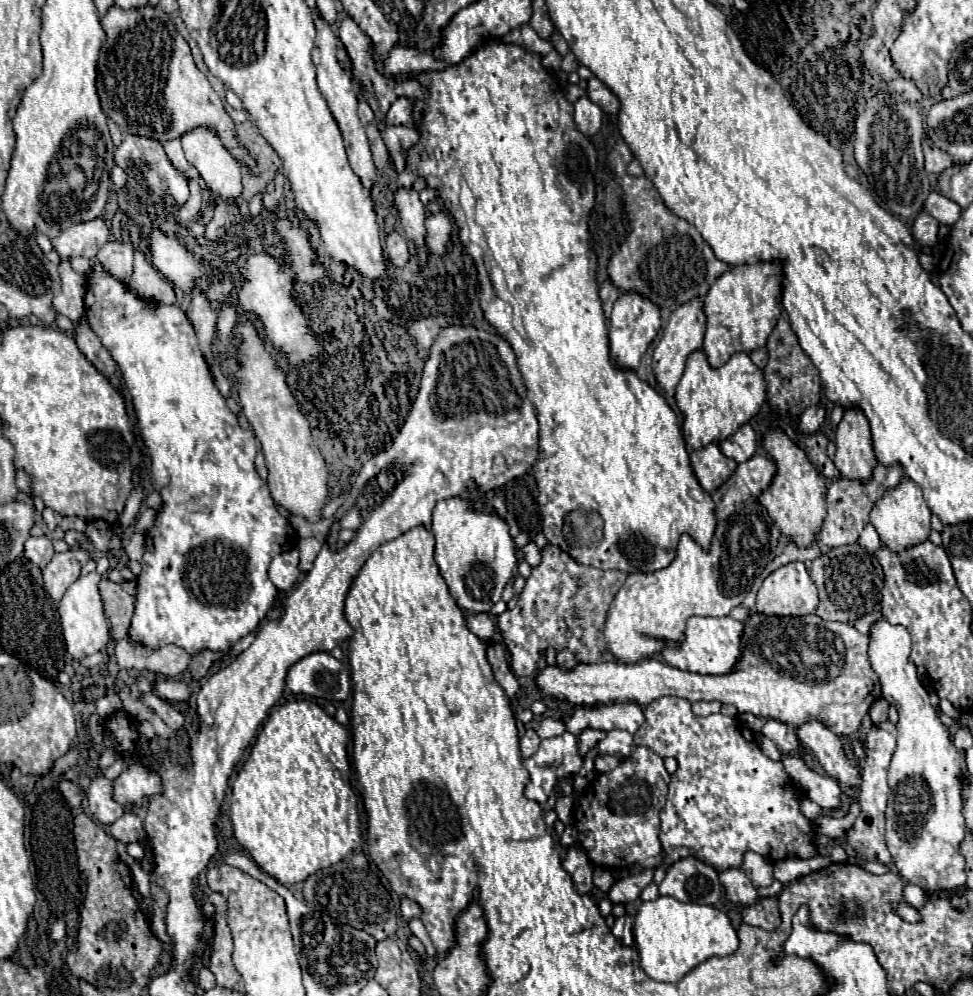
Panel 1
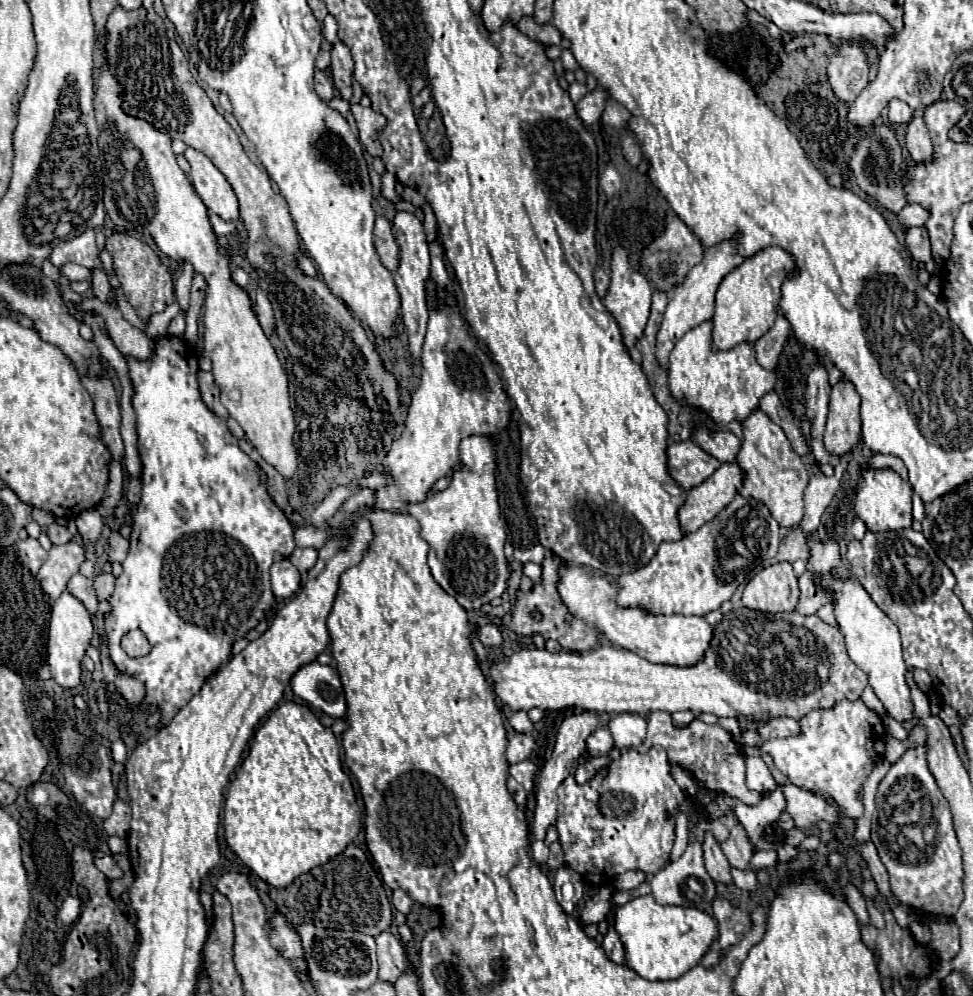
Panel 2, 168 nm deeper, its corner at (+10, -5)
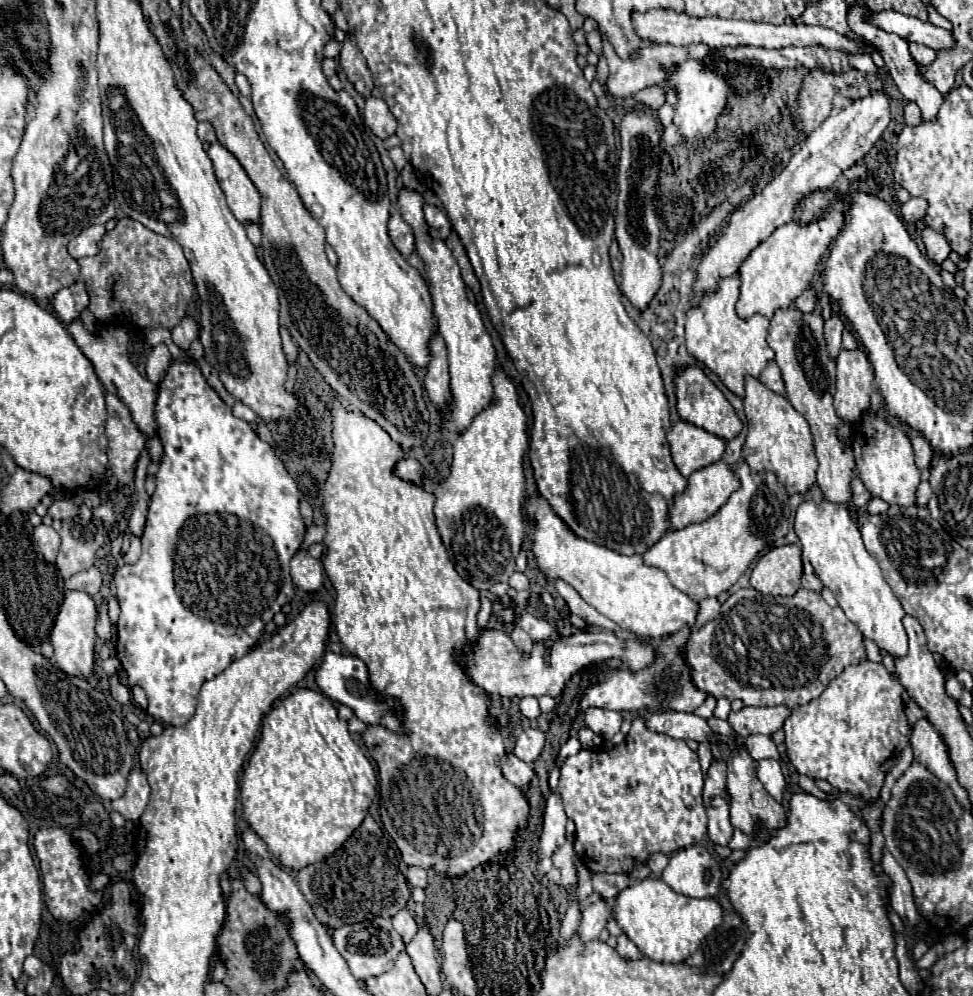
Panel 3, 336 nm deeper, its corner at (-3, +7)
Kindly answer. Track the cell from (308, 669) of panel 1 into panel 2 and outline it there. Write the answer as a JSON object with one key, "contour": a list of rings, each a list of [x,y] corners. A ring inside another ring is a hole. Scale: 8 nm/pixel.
{"contour":[[[310,662],[304,664],[290,680],[292,692],[302,698],[304,702],[308,702],[310,706],[326,712],[332,718],[344,718],[346,716],[346,700],[344,700],[344,690],[340,684],[340,676],[332,666],[322,666],[320,662]]]}

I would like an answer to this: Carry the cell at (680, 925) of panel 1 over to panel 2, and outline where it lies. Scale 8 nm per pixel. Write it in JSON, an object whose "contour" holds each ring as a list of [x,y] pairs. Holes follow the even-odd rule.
{"contour":[[[652,894],[640,896],[630,900],[626,906],[616,908],[614,930],[624,944],[626,966],[646,980],[680,978],[690,968],[694,968],[698,960],[702,960],[706,948],[710,948],[714,936],[718,936],[718,926],[706,912],[684,906],[660,906]]]}

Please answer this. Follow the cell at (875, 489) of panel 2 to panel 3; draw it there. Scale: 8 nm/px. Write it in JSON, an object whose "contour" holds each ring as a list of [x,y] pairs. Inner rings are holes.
{"contour":[[[865,410],[861,418],[853,424],[851,448],[855,454],[857,474],[873,496],[879,496],[887,504],[897,504],[897,506],[915,504],[919,468],[913,462],[913,448],[911,448],[911,440],[905,430],[895,428],[887,420]]]}

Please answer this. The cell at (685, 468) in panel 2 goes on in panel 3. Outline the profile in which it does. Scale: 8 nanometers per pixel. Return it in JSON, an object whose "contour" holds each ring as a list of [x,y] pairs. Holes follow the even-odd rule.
{"contour":[[[683,420],[667,430],[667,442],[671,446],[673,462],[685,478],[699,468],[719,462],[725,452],[725,442],[719,436]]]}

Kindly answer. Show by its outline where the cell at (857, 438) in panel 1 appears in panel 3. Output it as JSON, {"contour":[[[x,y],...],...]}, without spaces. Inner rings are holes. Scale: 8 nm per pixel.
{"contour":[[[841,348],[837,356],[837,394],[835,394],[835,410],[843,422],[857,422],[861,414],[869,408],[869,394],[873,392],[873,368],[863,348],[845,350]]]}

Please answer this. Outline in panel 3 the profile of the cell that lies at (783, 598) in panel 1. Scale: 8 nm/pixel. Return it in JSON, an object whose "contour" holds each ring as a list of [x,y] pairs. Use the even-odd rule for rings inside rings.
{"contour":[[[797,544],[771,548],[751,572],[751,586],[761,594],[793,596],[801,586],[801,552]]]}

